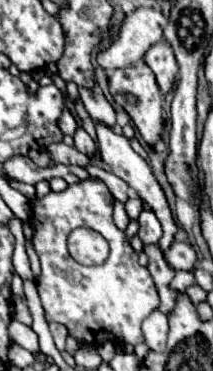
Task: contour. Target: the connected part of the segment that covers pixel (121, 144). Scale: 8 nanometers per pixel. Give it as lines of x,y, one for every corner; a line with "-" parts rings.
97,124
95,130
97,130
97,142
99,142
99,146
101,146
103,162
109,166
109,170
111,170
113,174
117,174
121,180
125,180
125,182
137,192
137,196
139,196
139,198
155,212
155,216
159,218
159,222
161,222
161,226
163,226
163,236
161,236
161,240
159,240
159,248
161,248
163,252
167,252
167,250
171,248
171,244
175,242
177,224
175,224
175,220
173,220
173,216
171,216
171,210
169,210
165,192
163,192
163,188
159,186
157,178
155,178
153,172
151,172
151,166
147,164
147,160
143,160
143,158
131,148
131,144
129,144
129,140
127,140
125,136
117,136
109,126
103,126
103,124

